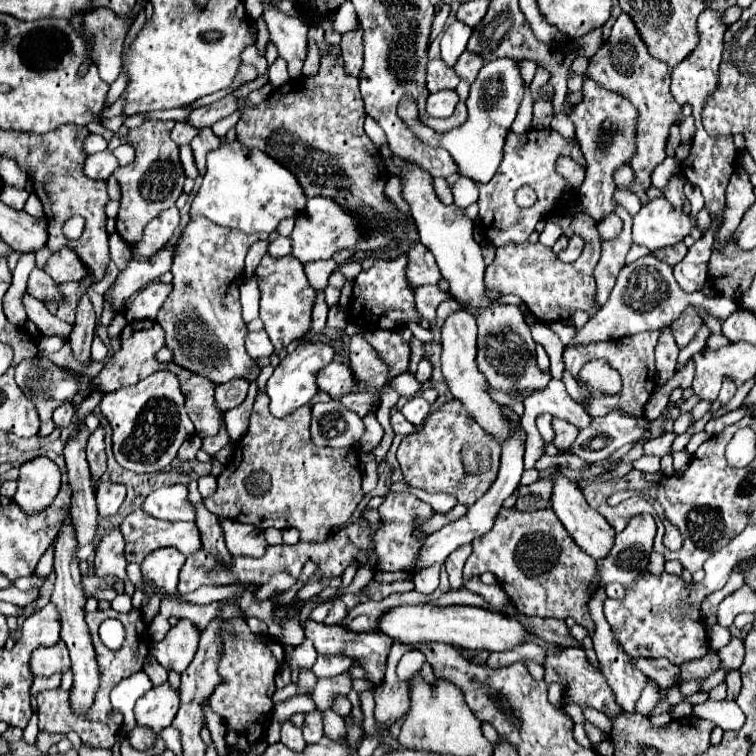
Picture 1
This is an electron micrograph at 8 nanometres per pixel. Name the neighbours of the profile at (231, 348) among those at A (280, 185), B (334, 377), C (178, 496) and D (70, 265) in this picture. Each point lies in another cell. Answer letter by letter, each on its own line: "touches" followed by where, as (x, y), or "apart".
A: touches (225, 226)
B: apart
C: apart
D: apart

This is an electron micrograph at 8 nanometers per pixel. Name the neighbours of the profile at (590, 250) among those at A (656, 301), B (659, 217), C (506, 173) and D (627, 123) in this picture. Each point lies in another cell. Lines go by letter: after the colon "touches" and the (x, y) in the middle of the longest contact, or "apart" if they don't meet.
A: touches (596, 310)
B: apart
C: touches (511, 243)
D: touches (589, 215)

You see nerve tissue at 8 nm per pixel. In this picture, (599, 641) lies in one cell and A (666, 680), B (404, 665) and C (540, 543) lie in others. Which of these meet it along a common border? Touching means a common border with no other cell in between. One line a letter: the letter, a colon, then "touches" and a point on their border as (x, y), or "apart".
A: touches (639, 669)
B: apart
C: touches (588, 610)

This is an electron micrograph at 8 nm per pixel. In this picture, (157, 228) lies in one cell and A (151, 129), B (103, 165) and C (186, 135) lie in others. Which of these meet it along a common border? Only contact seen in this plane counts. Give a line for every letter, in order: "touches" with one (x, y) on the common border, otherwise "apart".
A: touches (148, 223)
B: apart
C: apart

